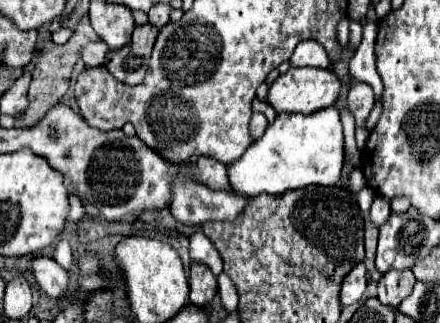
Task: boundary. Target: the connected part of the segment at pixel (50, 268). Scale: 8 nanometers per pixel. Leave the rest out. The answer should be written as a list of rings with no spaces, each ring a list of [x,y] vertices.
[[[38,256],[32,262],[32,270],[34,276],[42,288],[42,292],[50,298],[50,300],[60,300],[62,298],[62,288],[68,288],[70,284],[70,276],[66,270],[62,270],[54,258],[50,256]]]

